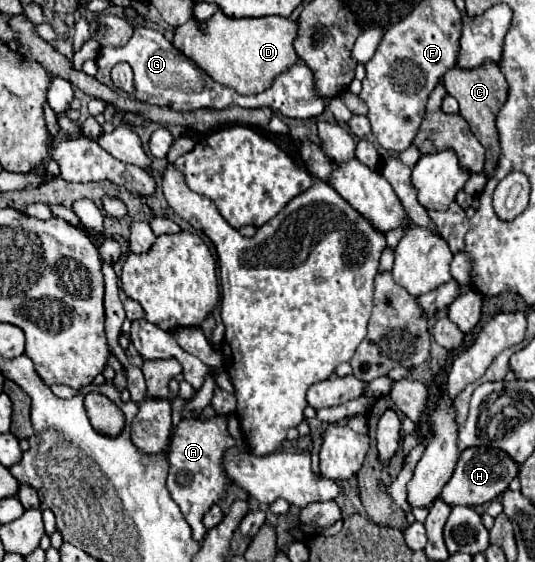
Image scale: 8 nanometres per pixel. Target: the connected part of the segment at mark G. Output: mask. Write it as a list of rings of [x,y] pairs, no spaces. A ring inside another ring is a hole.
[[[136,26],[134,36],[126,46],[120,48],[100,48],[96,64],[98,64],[98,74],[96,80],[106,84],[108,88],[116,90],[116,86],[110,80],[110,70],[114,68],[116,62],[128,62],[134,70],[134,92],[130,94],[136,100],[156,104],[156,106],[166,106],[178,112],[186,110],[196,110],[196,108],[206,108],[206,82],[208,82],[208,92],[212,90],[214,96],[212,100],[216,102],[216,86],[206,76],[204,70],[200,70],[190,58],[186,58],[182,52],[178,52],[172,42],[168,42],[158,30],[146,28],[146,26]]]

